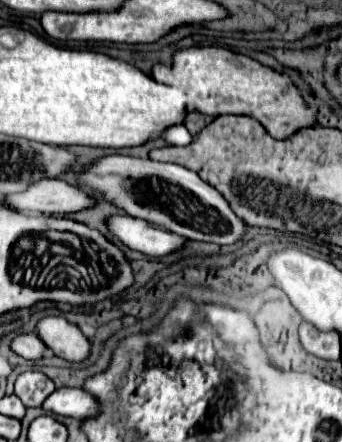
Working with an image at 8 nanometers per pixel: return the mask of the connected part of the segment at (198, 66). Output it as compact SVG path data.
M224 47L180 49L172 55L172 65L152 65L152 79L158 83L182 87L186 91L188 105L202 115L250 115L258 119L274 139L284 139L300 127L314 125L312 111L304 105L298 91L284 75Z

